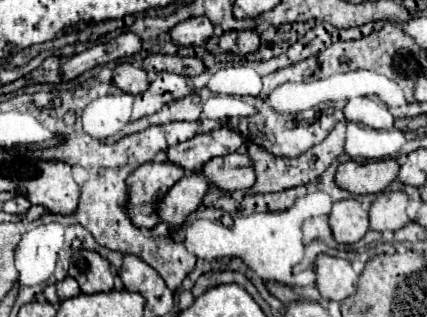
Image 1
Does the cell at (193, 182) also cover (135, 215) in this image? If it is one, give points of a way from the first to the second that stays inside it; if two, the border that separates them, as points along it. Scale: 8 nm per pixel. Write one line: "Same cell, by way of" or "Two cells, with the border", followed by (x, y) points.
Two cells, with the border (161, 221), (159, 215), (160, 202), (168, 193), (168, 190), (187, 173)

